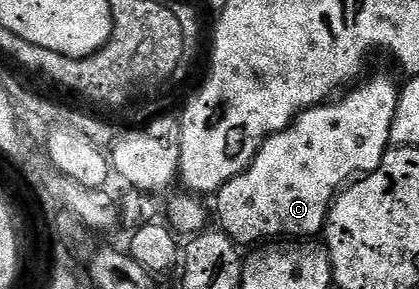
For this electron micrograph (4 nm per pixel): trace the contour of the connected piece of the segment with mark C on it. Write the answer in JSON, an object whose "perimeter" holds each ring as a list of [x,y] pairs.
{"perimeter":[[[375,75],[372,79],[366,79],[339,97],[344,99],[336,98],[302,111],[283,131],[270,135],[247,166],[247,170],[228,180],[219,190],[218,226],[235,244],[259,245],[280,237],[318,236],[327,225],[327,212],[331,210],[336,195],[356,177],[365,176],[379,168],[391,143],[393,113],[397,111],[401,87],[387,75]]]}

